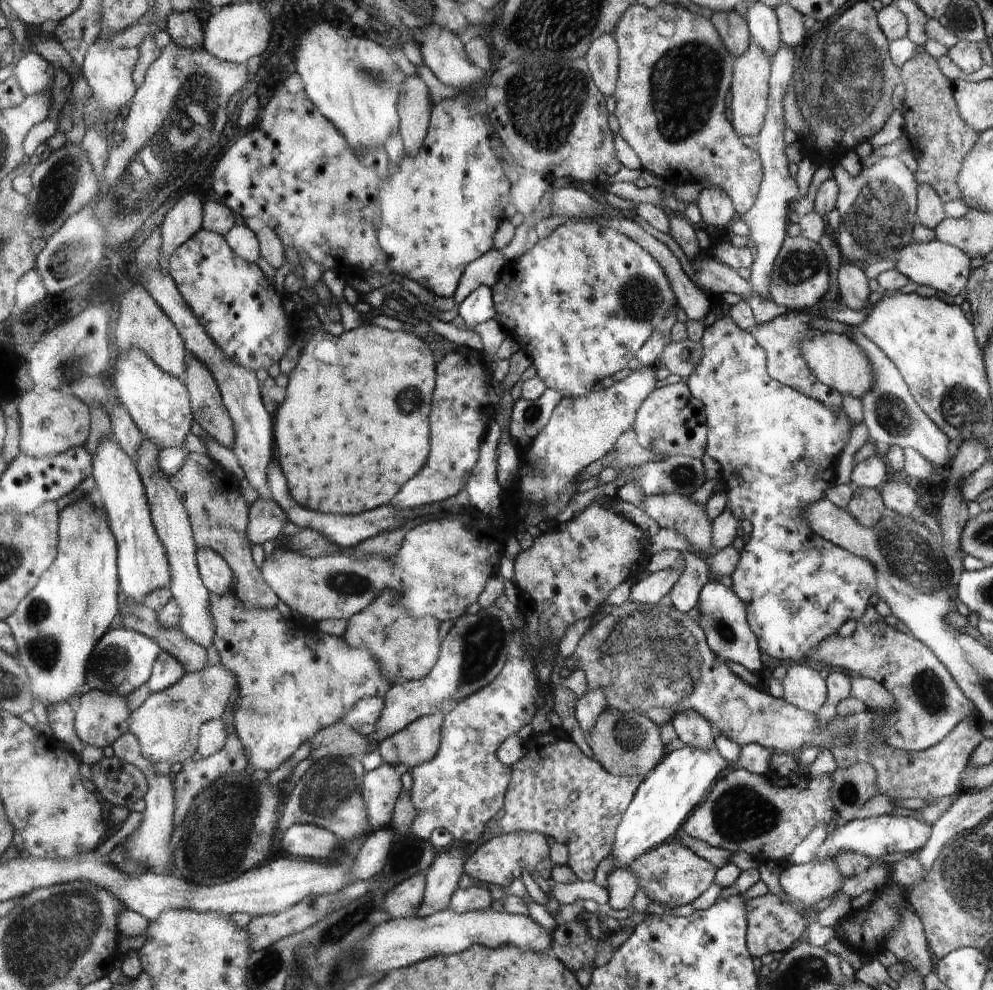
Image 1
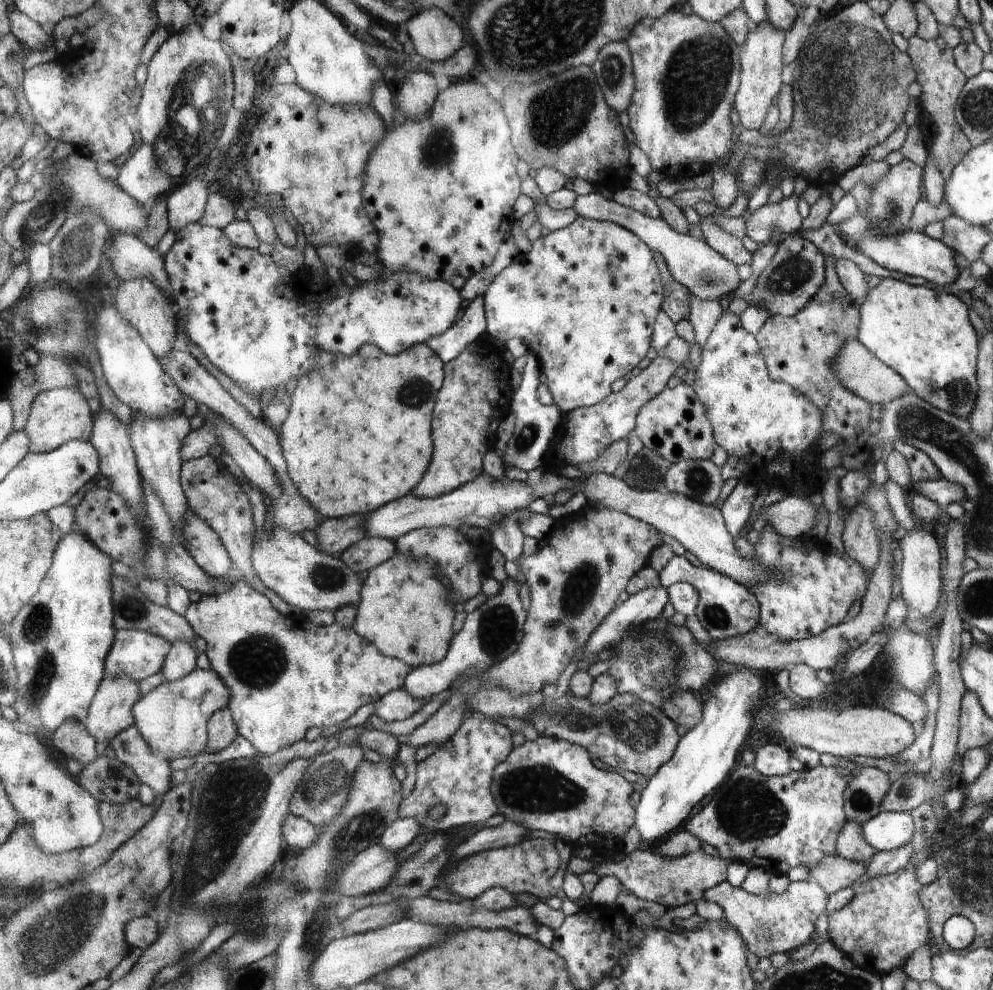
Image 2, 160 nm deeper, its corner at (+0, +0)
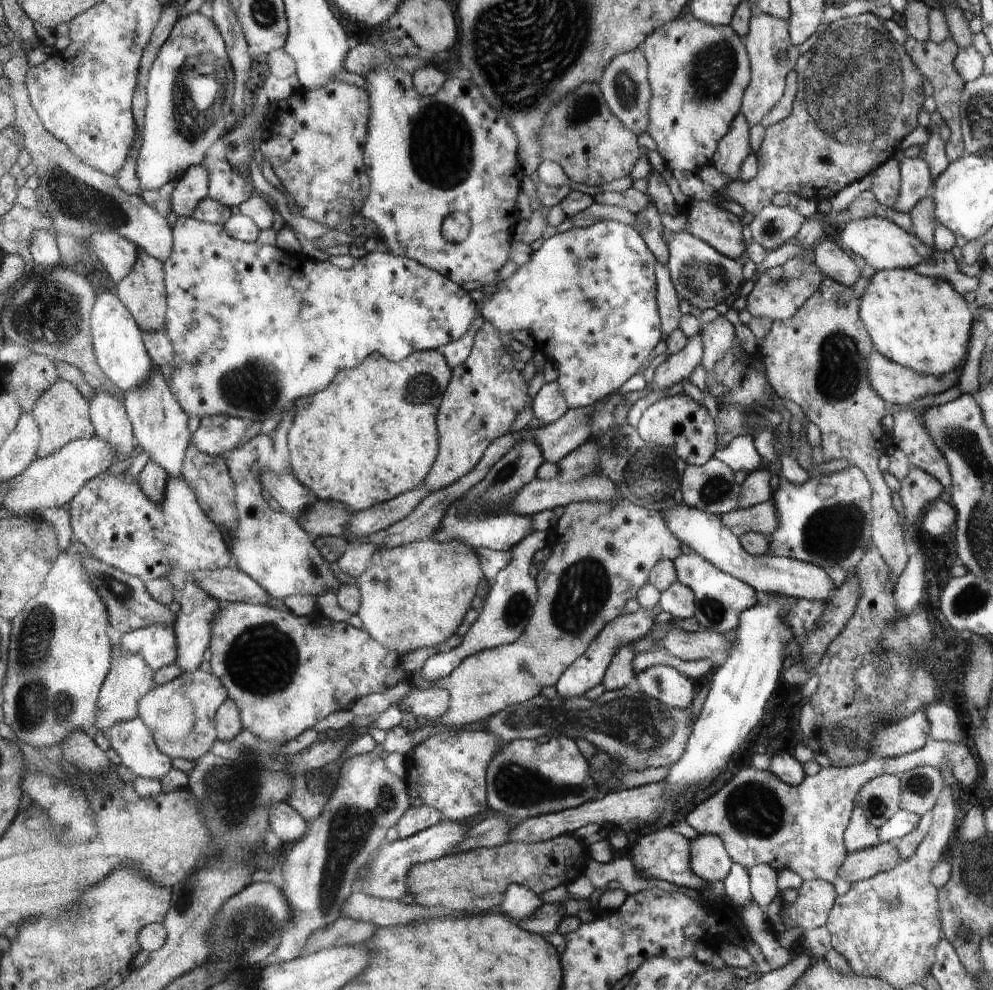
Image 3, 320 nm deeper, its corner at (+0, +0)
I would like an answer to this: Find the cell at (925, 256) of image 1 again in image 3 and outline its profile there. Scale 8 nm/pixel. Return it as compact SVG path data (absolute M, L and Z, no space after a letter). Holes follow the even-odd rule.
M873 215L868 218L850 220L842 226L840 236L844 249L862 256L866 264L872 266L877 271L914 268L918 263L926 260L933 251L915 234L904 231L904 229L890 221L886 216L879 217Z

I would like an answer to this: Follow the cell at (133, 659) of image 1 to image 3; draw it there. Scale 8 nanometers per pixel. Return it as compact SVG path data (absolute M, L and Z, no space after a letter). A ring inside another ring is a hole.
M154 623L124 633L120 648L122 652L140 655L156 672L177 660L177 637L174 626Z

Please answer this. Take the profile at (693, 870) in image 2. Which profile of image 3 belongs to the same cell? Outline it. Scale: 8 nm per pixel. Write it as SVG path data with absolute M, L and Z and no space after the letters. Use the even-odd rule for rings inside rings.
M701 834L696 835L696 838L689 839L689 851L690 851L690 864L691 869L702 879L708 882L722 882L726 876L728 876L731 869L733 859L728 853L728 849L725 847L723 840L715 834Z

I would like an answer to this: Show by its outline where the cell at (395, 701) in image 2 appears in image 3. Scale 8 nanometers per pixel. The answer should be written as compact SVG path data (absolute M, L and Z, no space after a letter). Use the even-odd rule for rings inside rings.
M414 684L413 690L401 701L400 710L413 712L415 717L423 716L434 721L440 720L450 704L450 693L446 689L422 689Z

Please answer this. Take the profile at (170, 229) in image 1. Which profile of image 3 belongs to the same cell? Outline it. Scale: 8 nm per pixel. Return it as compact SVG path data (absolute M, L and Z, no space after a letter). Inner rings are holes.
M202 165L191 166L176 182L171 198L171 210L178 217L190 217L197 204L209 196L209 173Z

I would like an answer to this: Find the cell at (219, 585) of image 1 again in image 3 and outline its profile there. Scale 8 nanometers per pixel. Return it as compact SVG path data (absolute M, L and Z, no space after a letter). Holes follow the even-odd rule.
M106 471L90 479L69 502L74 539L82 542L94 559L139 578L144 584L164 579L171 567L180 566L190 574L194 571L211 571L233 565L232 552L226 547L220 528L206 514L199 503L197 492L184 477L172 477L167 482L164 500L157 503L145 495L139 485L138 476L124 475L114 476Z

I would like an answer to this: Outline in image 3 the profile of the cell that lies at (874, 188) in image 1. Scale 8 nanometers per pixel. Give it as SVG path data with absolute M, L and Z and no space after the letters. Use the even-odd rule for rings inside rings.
M905 150L900 152L897 160L901 174L901 189L897 208L900 212L909 210L919 201L924 200L925 196L932 193L932 176L929 165L923 157L907 157Z

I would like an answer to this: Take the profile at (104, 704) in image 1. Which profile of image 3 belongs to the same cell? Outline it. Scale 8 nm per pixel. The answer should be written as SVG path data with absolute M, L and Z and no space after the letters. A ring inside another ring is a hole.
M120 646L112 648L112 666L102 683L98 695L99 713L95 722L95 730L104 732L113 724L136 719L139 716L140 700L153 690L156 672L140 655L131 652L122 652Z

